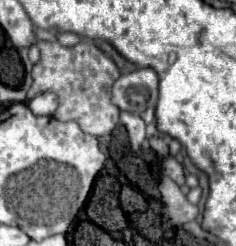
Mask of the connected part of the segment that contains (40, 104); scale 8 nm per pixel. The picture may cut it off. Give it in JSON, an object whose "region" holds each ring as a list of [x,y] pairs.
{"region":[[[42,92],[42,94],[34,96],[32,100],[28,100],[28,108],[36,116],[52,116],[54,110],[58,108],[58,98],[52,92]]]}

